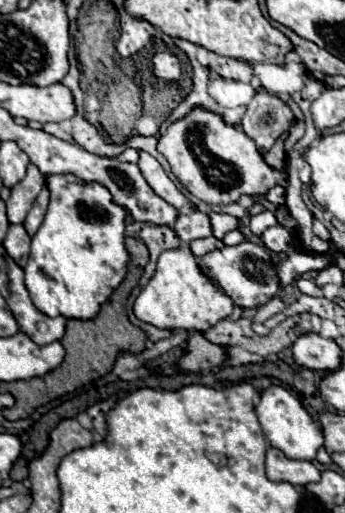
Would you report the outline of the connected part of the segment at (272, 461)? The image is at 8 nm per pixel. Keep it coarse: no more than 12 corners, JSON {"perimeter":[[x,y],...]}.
{"perimeter":[[280,449],[266,453],[270,481],[308,485],[320,481],[310,461],[292,461]]}

